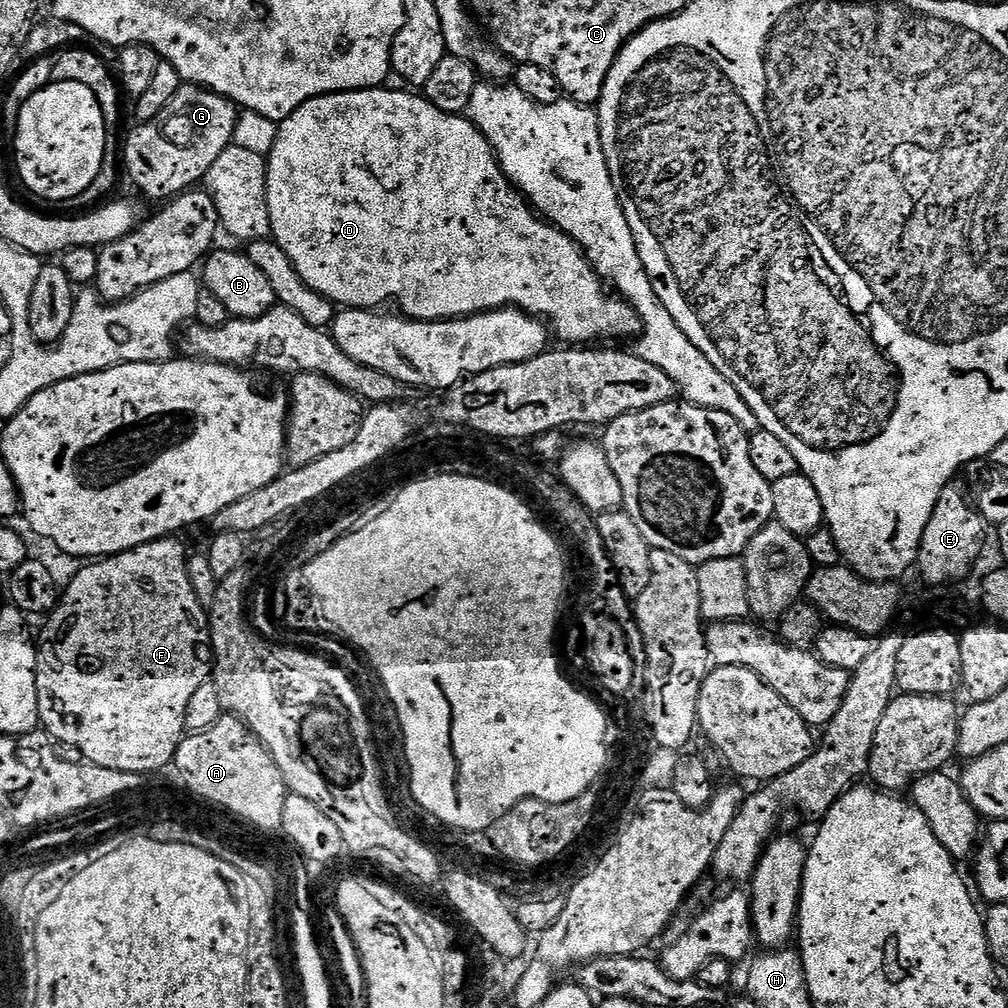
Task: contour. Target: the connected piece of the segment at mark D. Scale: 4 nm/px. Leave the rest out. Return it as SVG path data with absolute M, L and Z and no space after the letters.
M388 86L379 88L361 88L358 92L332 92L328 96L316 96L312 100L307 100L302 106L298 106L298 110L294 110L294 114L290 114L284 120L279 121L277 137L274 141L275 151L267 155L268 162L268 204L270 220L272 222L271 239L276 241L276 245L290 258L290 262L296 268L296 272L304 279L306 283L312 287L318 294L322 294L327 300L332 301L333 305L343 306L344 308L367 308L369 310L379 309L384 306L387 300L396 299L400 303L399 311L403 315L414 320L454 320L461 316L472 316L475 312L491 312L494 308L506 308L515 306L521 308L523 312L531 312L537 318L543 318L550 322L551 331L560 340L565 340L563 343L568 346L588 346L593 342L612 342L615 336L632 336L635 337L641 331L642 325L640 316L634 309L629 306L628 301L621 298L619 295L611 294L607 296L606 285L592 269L592 263L586 259L584 252L578 245L570 239L559 228L555 228L553 224L541 218L534 211L531 203L525 200L523 195L508 181L504 171L500 168L500 162L496 158L496 153L493 152L490 142L478 129L474 127L472 121L460 114L443 112L438 110L428 100L424 99L423 95L416 94L411 96L408 92L391 92Z

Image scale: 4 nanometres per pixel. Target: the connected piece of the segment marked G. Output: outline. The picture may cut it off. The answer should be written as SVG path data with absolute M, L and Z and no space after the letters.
M181 83L178 94L170 98L170 103L166 105L166 110L162 110L162 114L158 114L152 120L137 123L137 128L129 136L127 133L122 144L127 179L130 178L136 183L136 188L142 195L149 196L152 200L160 200L159 202L167 202L180 193L189 191L203 181L210 166L217 161L228 145L233 143L237 117L237 105L224 96L198 84Z

